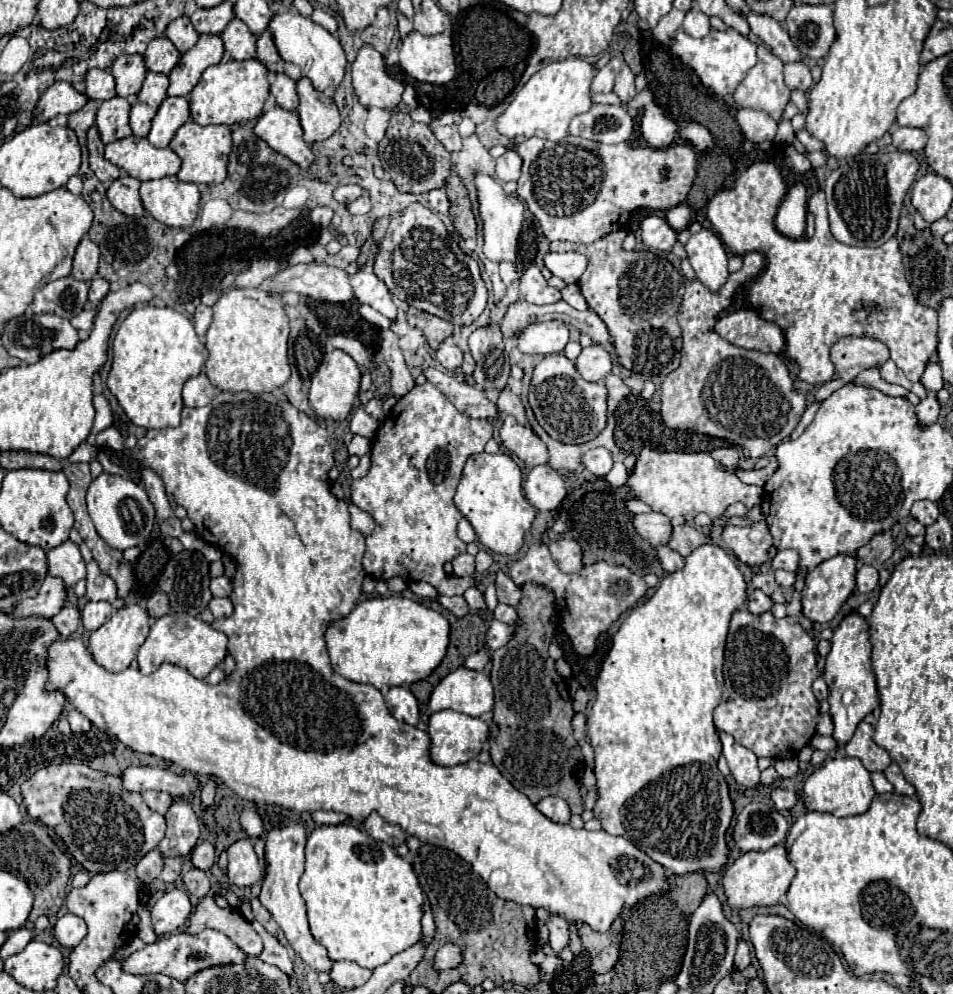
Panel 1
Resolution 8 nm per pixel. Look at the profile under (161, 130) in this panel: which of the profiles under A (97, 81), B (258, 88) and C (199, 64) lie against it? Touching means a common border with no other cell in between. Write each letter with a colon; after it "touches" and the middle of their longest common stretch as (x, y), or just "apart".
A: apart
B: touches (189, 107)
C: touches (178, 96)

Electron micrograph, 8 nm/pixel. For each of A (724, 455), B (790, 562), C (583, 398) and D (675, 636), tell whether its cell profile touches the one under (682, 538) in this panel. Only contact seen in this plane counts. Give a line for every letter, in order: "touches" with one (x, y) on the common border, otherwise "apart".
A: apart
B: apart
C: apart
D: touches (698, 546)

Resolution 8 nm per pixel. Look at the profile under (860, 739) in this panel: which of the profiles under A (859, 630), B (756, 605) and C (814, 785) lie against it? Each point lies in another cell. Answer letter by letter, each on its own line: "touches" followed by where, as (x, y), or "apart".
A: touches (852, 735)
B: apart
C: touches (858, 759)

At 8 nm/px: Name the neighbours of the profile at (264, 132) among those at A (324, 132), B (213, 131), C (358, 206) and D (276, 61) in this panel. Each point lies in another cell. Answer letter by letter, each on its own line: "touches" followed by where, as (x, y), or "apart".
A: touches (302, 128)
B: apart
C: apart
D: apart

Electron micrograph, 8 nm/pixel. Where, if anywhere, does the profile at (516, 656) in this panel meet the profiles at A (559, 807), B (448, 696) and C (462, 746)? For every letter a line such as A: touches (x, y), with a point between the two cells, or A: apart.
A: touches (557, 796)
B: touches (493, 690)
C: touches (488, 732)

